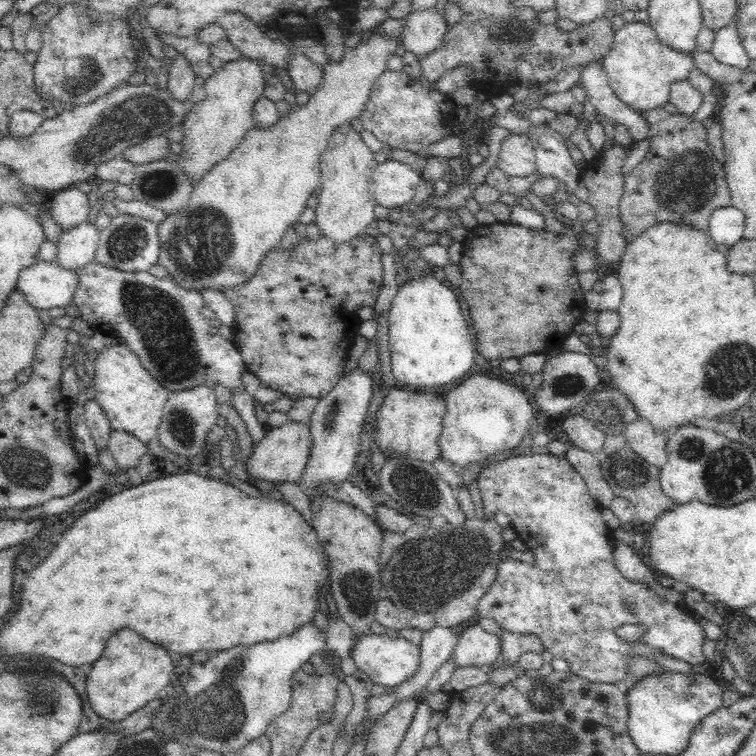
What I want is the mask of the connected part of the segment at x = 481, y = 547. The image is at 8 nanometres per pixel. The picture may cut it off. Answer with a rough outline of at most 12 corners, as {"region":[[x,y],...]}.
{"region":[[503,528],[425,529],[381,570],[410,627],[476,614]]}

